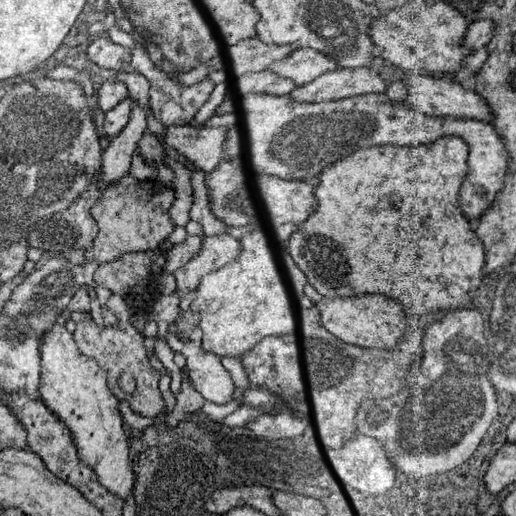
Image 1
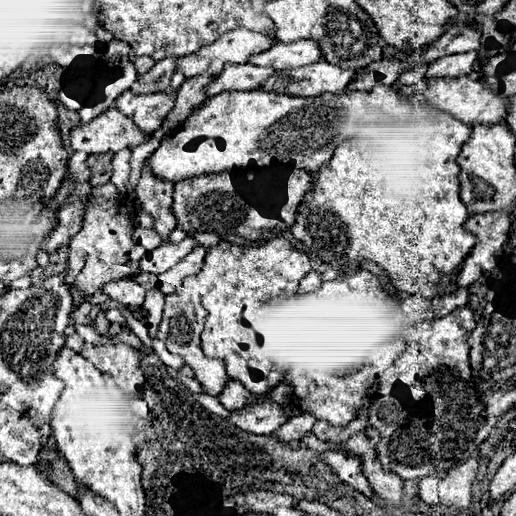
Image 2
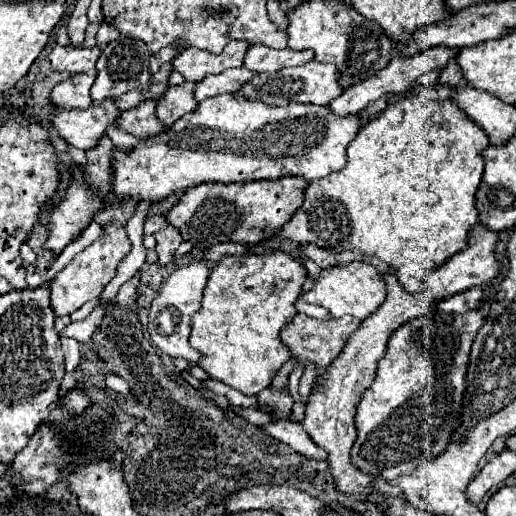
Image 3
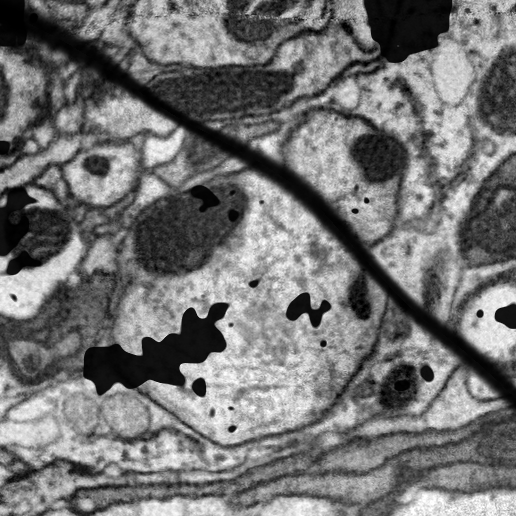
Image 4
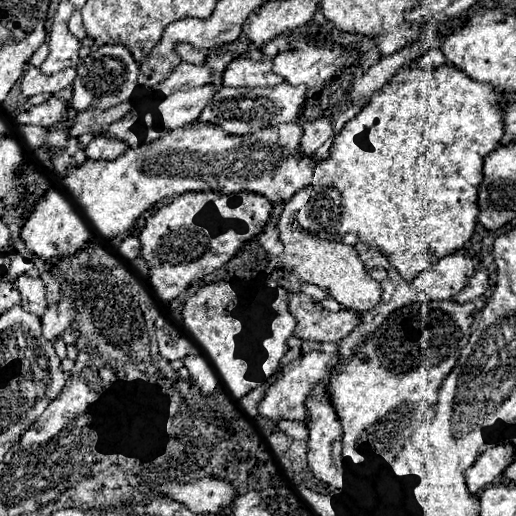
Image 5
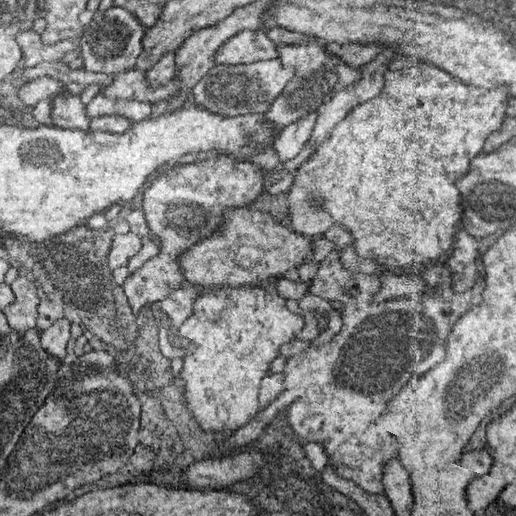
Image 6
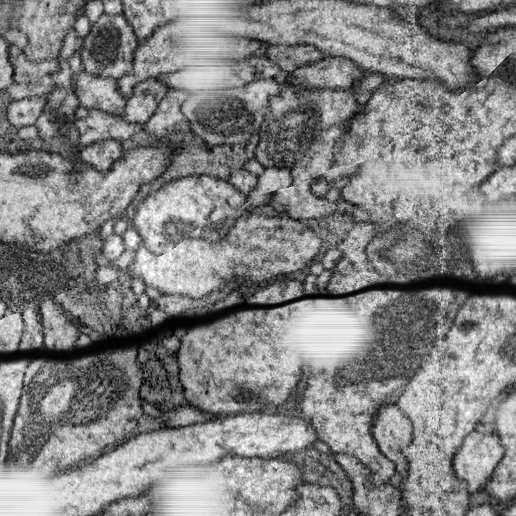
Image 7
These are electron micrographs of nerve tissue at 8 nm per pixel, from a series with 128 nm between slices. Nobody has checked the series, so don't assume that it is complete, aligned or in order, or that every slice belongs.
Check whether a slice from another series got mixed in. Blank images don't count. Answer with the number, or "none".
4

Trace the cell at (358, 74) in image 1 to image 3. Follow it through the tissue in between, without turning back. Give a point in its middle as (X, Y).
(317, 84)

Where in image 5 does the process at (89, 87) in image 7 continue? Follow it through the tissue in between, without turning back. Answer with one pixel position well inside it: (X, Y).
(180, 109)

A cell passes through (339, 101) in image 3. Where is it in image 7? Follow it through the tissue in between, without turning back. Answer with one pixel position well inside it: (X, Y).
(292, 199)

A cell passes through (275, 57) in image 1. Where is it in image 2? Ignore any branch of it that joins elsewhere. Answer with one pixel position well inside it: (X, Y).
(235, 47)

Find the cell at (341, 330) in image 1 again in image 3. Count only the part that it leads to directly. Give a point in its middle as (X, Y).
(355, 289)

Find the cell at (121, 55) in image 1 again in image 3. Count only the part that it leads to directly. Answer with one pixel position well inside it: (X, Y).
(65, 59)

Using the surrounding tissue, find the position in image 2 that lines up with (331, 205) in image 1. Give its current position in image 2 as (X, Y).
(341, 194)

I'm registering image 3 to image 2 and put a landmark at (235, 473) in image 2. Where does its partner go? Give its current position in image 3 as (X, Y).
(225, 470)

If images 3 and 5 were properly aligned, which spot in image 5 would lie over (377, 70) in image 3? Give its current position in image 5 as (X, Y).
(379, 62)

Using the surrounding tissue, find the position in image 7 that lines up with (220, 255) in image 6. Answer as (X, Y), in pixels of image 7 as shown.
(247, 263)

